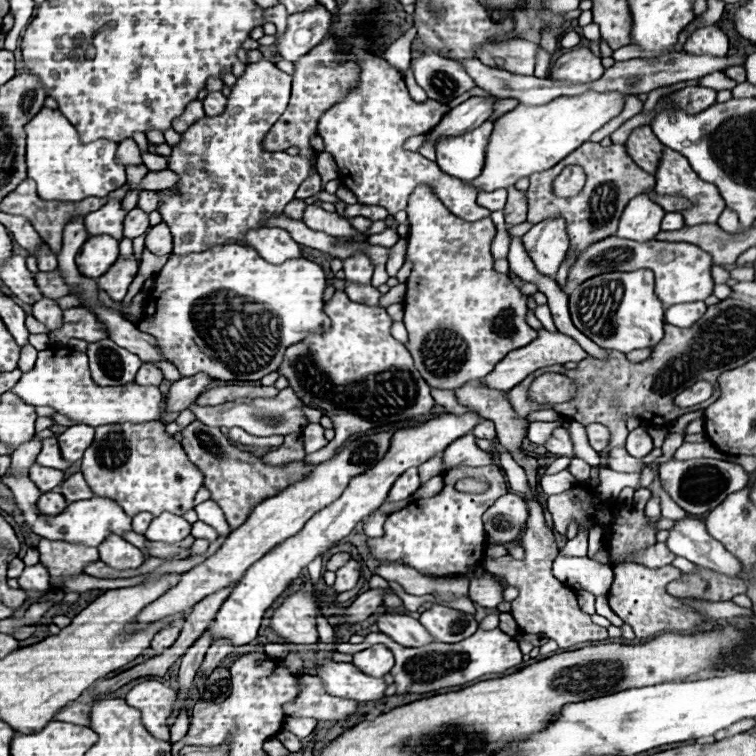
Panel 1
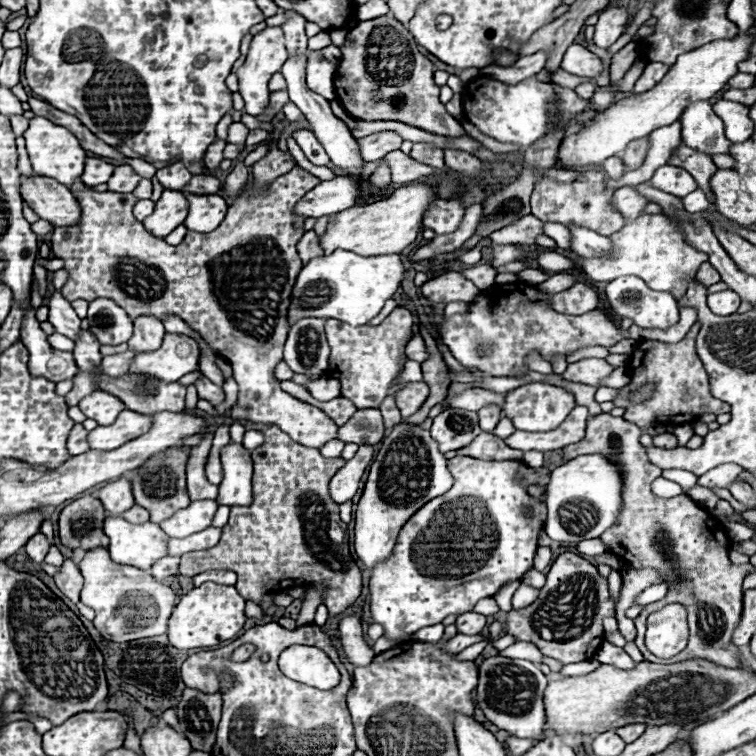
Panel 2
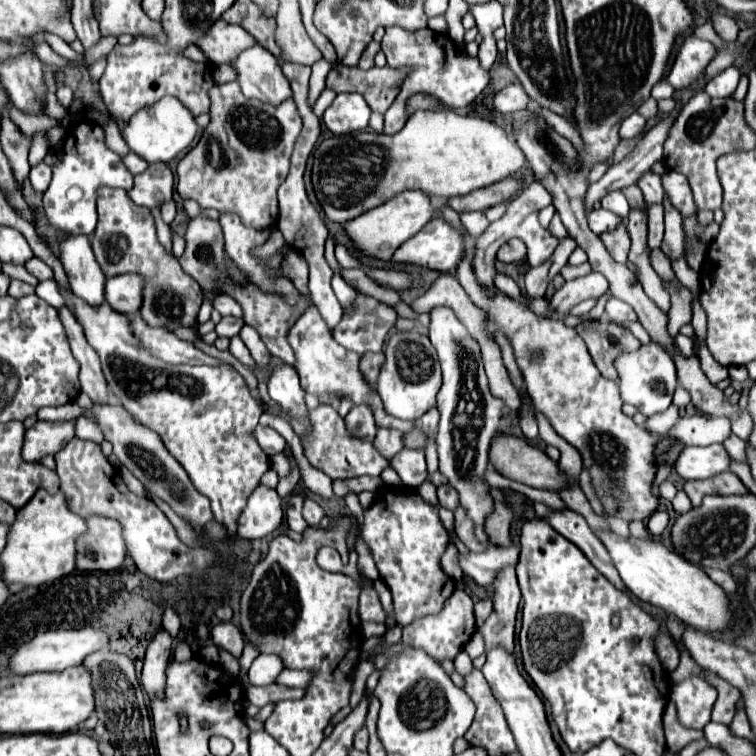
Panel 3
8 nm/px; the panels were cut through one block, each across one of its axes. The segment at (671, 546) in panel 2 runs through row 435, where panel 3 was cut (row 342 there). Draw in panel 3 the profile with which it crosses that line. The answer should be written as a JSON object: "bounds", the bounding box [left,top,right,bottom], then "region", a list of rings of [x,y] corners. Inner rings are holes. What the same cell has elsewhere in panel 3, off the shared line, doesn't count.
{"bounds":[576,322,642,380],"region":[[[582,322],[576,326],[578,334],[584,338],[588,352],[596,364],[596,368],[600,370],[600,374],[608,380],[618,380],[618,372],[616,372],[616,358],[624,352],[636,352],[642,344],[640,340],[626,328],[614,324],[614,322]]]}

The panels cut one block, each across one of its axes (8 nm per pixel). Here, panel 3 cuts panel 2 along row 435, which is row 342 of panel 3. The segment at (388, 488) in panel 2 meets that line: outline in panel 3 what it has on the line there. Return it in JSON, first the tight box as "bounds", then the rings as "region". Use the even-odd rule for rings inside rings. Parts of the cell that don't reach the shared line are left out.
{"bounds":[376,330,442,420],"region":[[[394,330],[394,332],[390,332],[390,340],[388,340],[384,354],[386,354],[386,362],[380,370],[378,384],[376,384],[378,396],[382,398],[382,404],[384,404],[384,410],[390,416],[396,416],[400,420],[418,420],[422,414],[426,414],[436,404],[436,394],[438,394],[440,384],[442,384],[440,364],[438,364],[436,352],[434,352],[428,336],[420,336],[418,332],[398,332],[398,330]]]}

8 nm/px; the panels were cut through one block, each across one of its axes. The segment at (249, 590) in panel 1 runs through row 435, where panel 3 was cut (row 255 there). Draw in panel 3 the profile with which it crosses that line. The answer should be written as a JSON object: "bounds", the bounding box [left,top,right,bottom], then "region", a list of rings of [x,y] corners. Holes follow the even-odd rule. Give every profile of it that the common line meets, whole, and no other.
{"bounds":[394,216,466,272],"region":[[[442,216],[430,220],[422,232],[406,240],[398,252],[394,252],[394,262],[418,264],[424,268],[454,272],[466,256],[464,234],[448,224]]]}

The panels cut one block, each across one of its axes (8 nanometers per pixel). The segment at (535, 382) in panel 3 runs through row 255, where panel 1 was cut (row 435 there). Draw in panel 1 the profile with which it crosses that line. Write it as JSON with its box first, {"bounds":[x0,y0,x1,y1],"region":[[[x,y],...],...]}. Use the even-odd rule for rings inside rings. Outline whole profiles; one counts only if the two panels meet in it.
{"bounds":[442,434,492,474],"region":[[[466,434],[462,440],[454,440],[450,448],[442,454],[442,474],[456,468],[456,466],[488,466],[492,464],[492,458],[488,452],[480,450],[474,444],[474,436]]]}

